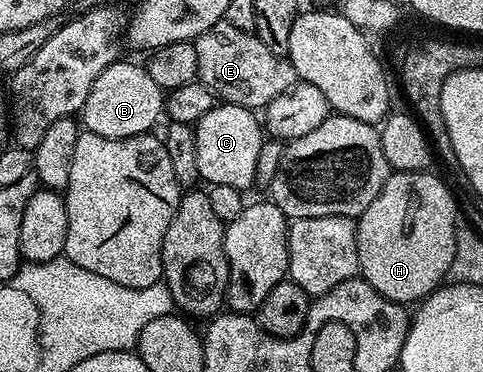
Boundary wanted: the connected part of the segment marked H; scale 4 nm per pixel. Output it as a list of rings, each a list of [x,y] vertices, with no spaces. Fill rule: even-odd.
[[[390,172],[371,207],[356,218],[359,273],[379,295],[402,303],[420,302],[449,277],[459,228],[453,193],[433,174]]]

